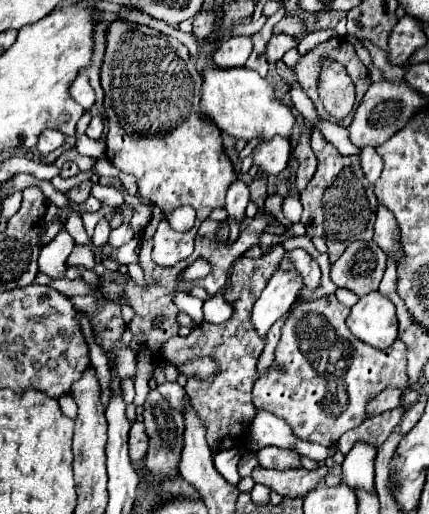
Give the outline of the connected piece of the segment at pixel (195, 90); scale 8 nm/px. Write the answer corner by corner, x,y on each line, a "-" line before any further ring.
114,21
110,25
106,57
102,65
102,87
106,93
104,107
108,119
106,157
120,171
132,173
138,179
138,195
158,205
166,215
180,205
192,205
198,213
196,225
186,233
174,231
166,219
158,225
158,231
154,235
152,259
162,267
172,267
176,265
172,261
182,261
188,259
188,255
192,255
192,243
200,223
208,219
208,215
214,209
224,207
224,195
228,187
240,179
238,173
234,171
230,157
224,151
220,129
214,123
210,123
200,111
198,105
200,85
202,85
202,75
198,73
194,61
190,59
188,49
178,39
172,39
164,33
158,33
152,27
144,27
136,23

